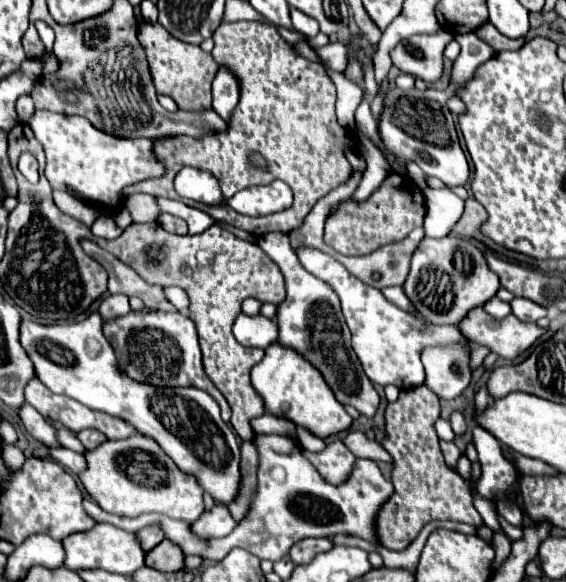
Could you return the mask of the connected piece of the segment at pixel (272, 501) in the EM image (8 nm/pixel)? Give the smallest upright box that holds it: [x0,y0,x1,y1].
[85,436,393,562]

